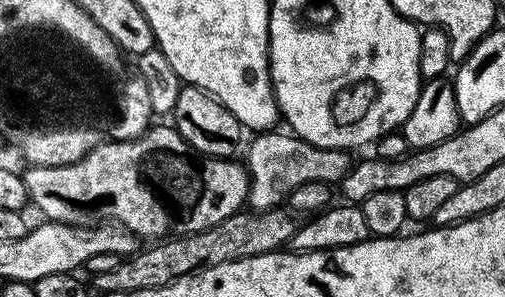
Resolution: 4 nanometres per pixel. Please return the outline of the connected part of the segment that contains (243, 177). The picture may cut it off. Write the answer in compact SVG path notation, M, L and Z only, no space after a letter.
M150 127L148 132L134 140L106 139L91 149L79 162L65 166L24 169L29 204L42 212L46 221L64 224L103 224L116 222L139 238L172 238L187 236L190 232L202 232L223 218L231 218L246 207L249 199L249 173L244 163L233 158L205 156L197 152L183 139L176 128Z

